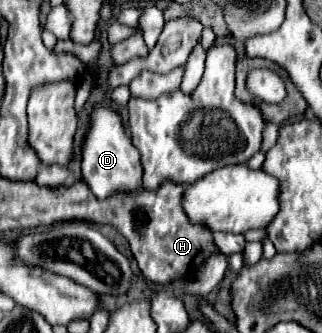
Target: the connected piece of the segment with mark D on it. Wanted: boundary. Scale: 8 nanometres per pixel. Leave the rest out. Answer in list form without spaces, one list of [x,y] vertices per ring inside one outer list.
[[[96,104],[90,114],[90,126],[82,140],[82,178],[96,198],[106,198],[110,192],[142,188],[140,154],[124,132],[120,114],[104,104]]]

